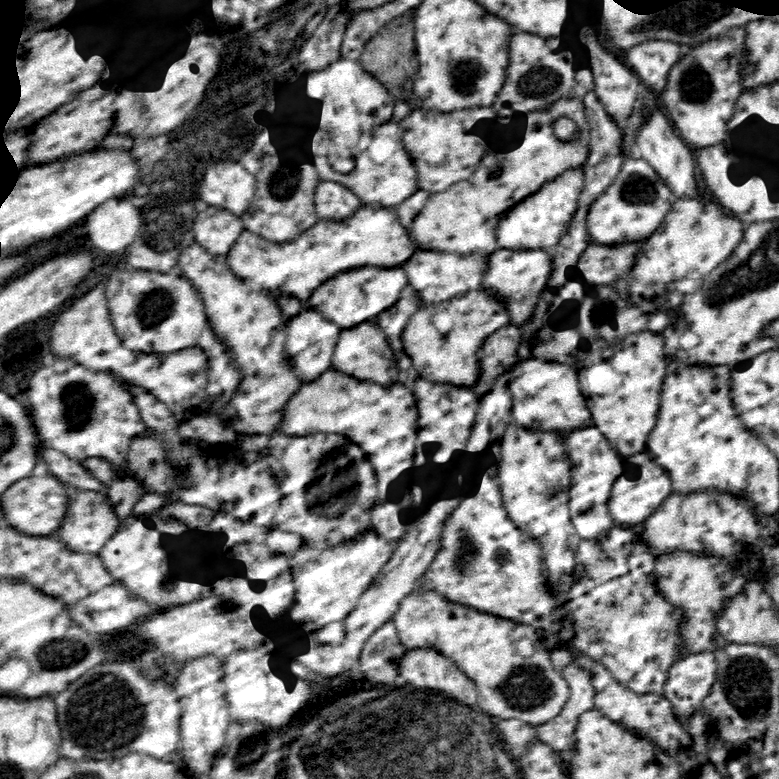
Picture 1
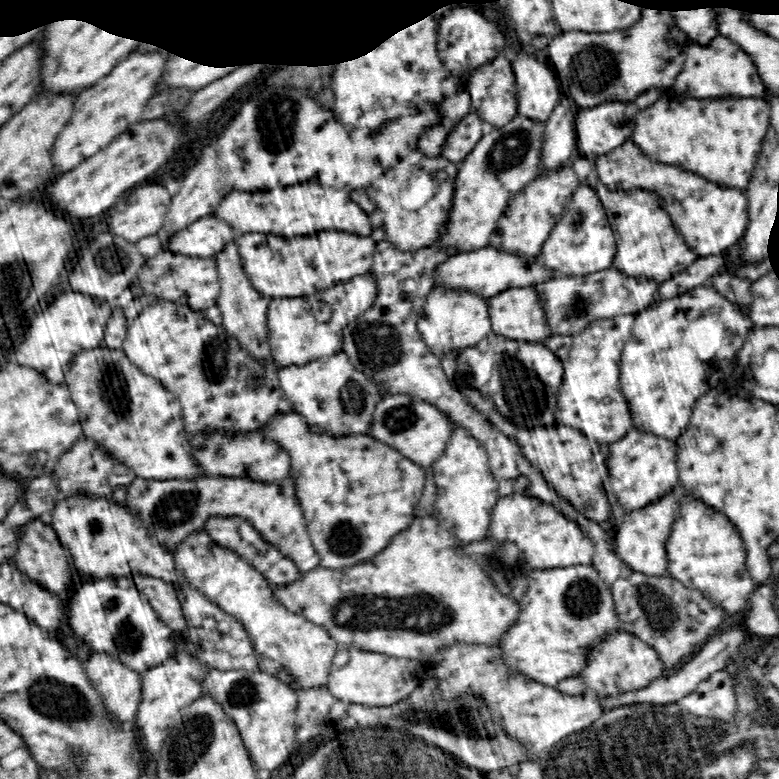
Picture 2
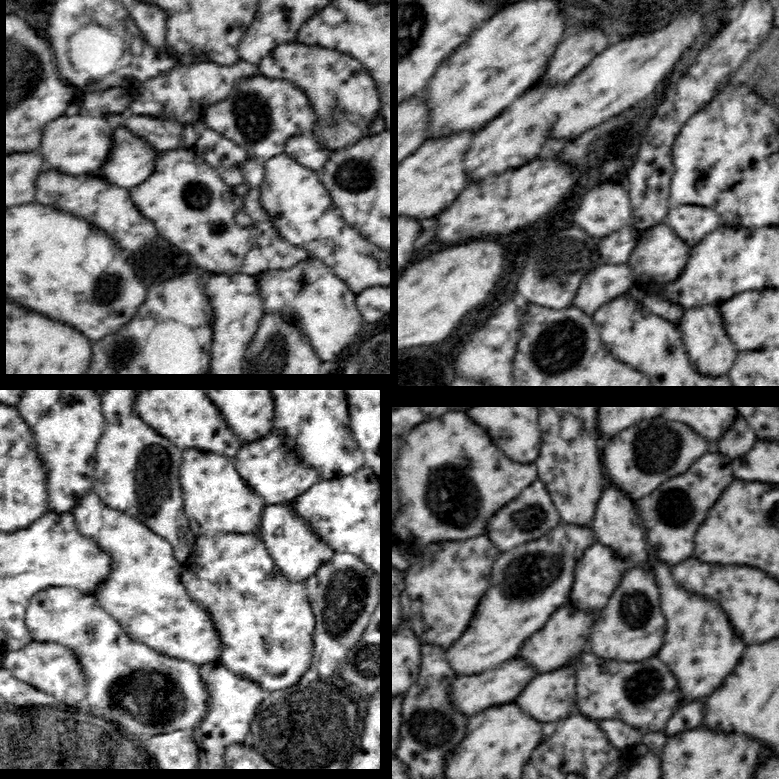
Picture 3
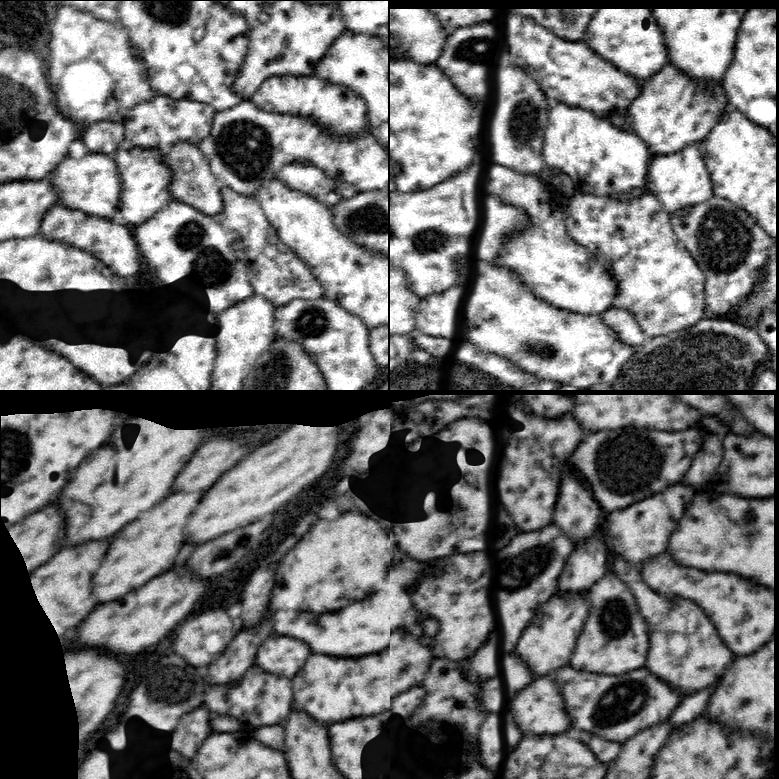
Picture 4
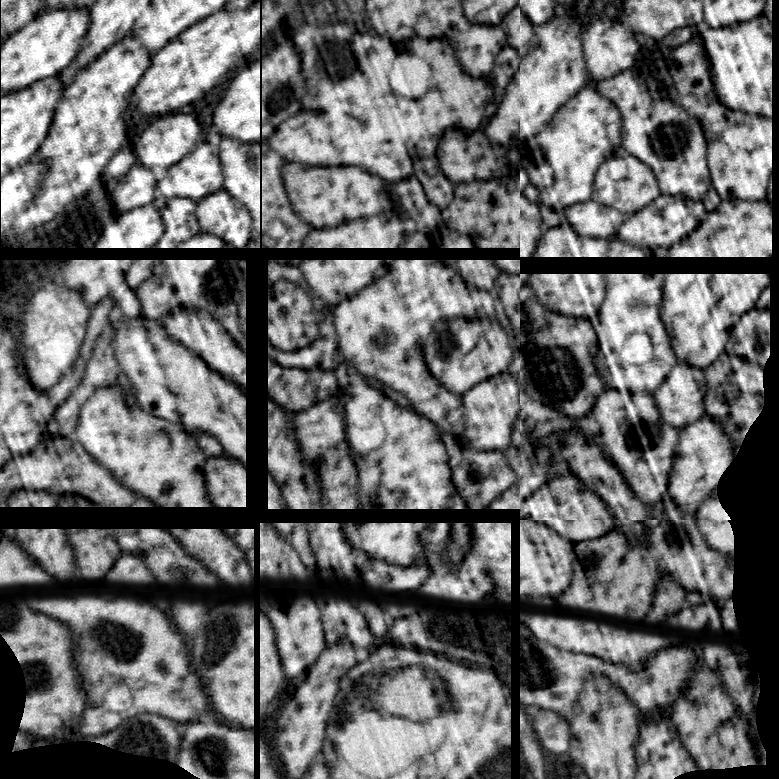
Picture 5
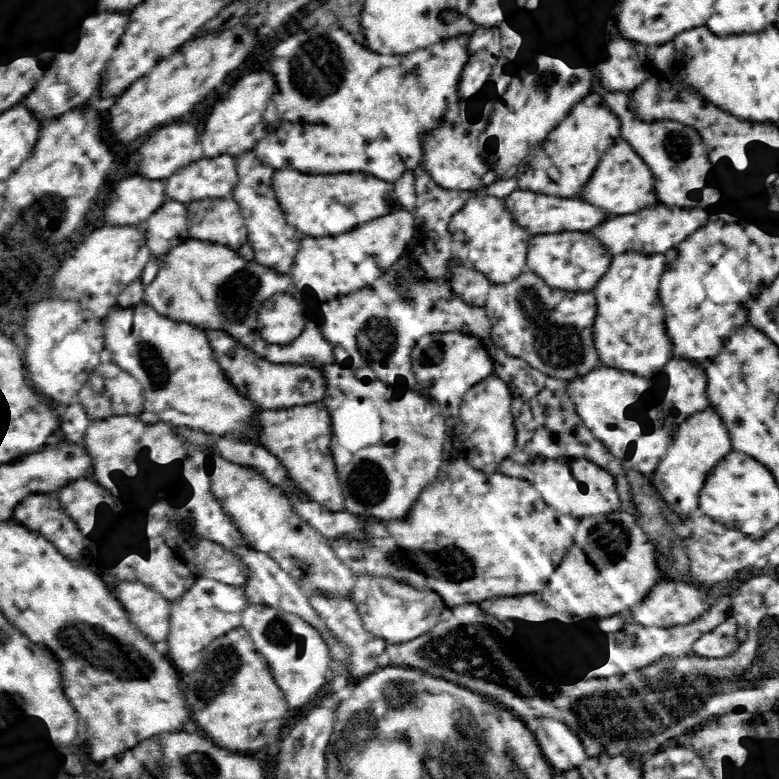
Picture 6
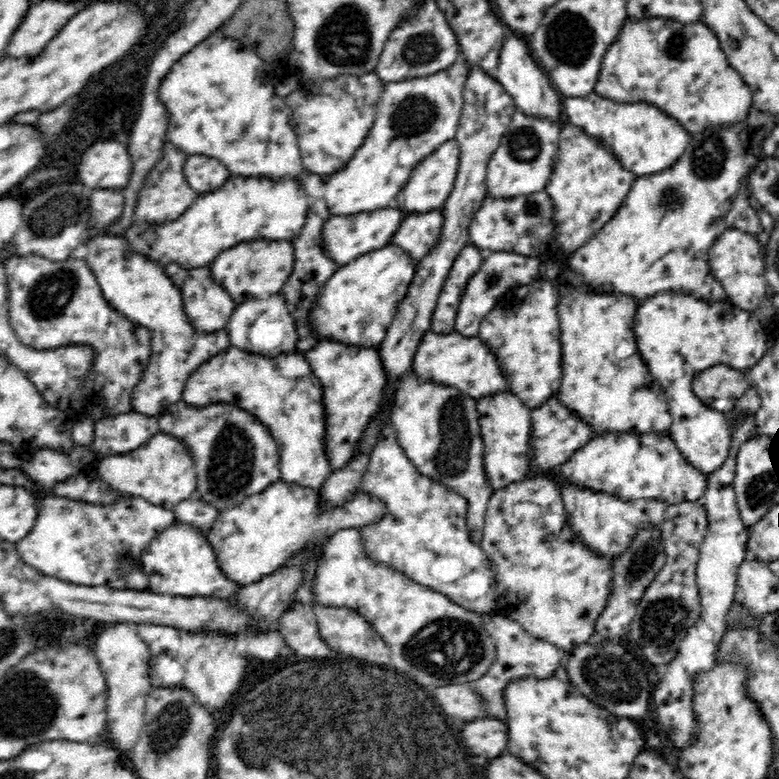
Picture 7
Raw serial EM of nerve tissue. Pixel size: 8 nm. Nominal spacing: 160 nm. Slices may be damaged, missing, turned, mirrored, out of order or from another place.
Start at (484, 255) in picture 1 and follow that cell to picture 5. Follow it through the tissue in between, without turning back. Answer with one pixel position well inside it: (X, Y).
(596, 221)

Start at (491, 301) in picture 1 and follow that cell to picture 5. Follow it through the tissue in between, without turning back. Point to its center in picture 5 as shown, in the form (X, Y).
(508, 220)

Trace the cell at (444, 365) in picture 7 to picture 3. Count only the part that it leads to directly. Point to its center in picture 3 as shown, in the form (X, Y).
(181, 409)

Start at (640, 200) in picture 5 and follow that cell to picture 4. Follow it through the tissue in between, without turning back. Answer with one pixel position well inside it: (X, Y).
(615, 641)

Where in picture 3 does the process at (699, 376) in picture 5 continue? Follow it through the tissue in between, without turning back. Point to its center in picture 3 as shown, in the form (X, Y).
(271, 466)

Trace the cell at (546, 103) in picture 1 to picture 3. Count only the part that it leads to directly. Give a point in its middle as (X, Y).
(532, 514)

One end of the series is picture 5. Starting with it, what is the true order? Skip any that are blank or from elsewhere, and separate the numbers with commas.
5, 6, 2, 4, 3, 7, 1

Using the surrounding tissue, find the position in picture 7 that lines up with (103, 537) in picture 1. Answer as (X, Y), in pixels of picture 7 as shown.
(8, 533)

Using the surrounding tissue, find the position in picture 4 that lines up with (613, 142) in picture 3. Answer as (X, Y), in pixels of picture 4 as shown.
(216, 577)

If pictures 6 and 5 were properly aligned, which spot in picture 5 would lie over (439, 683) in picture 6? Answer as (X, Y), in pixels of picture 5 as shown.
(431, 666)

